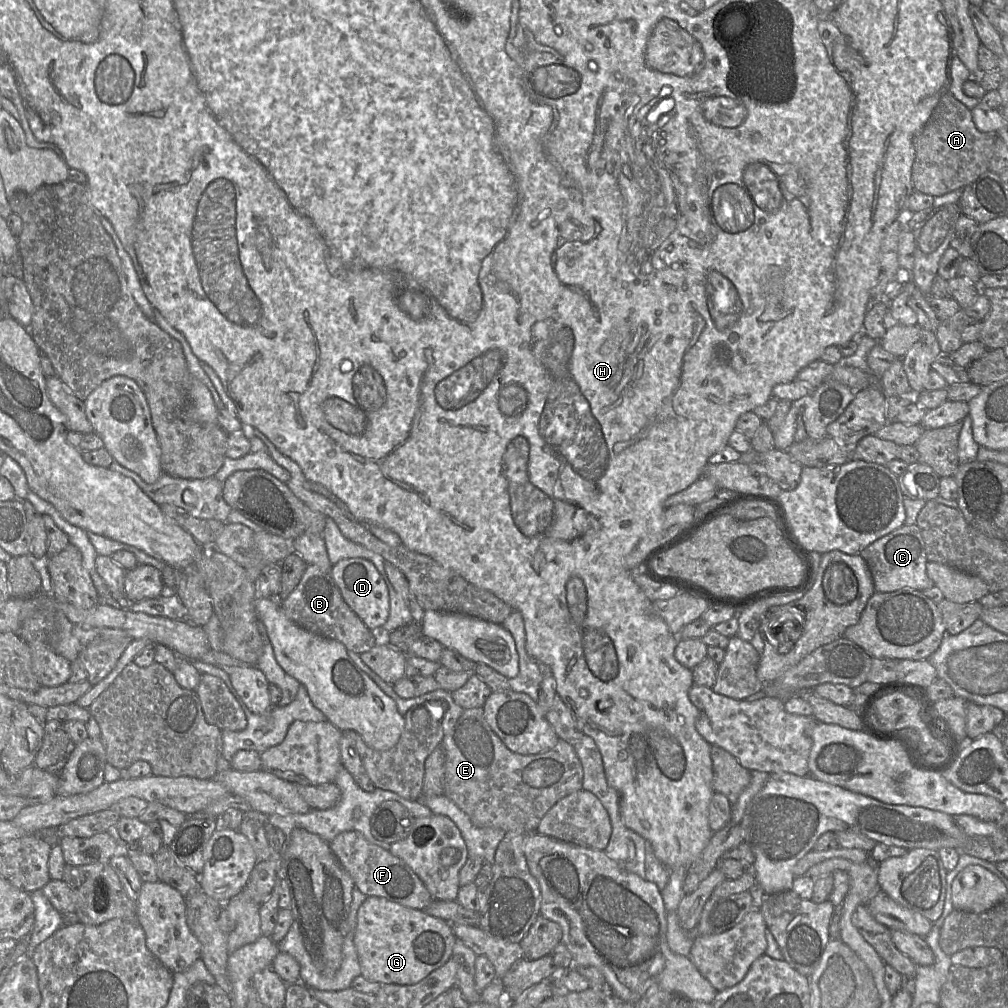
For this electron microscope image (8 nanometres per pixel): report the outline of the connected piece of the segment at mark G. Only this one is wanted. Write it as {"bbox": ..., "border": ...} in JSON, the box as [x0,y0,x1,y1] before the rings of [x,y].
{"bbox":[354,896,456,984],"border":[[[367,896],[357,913],[354,945],[360,976],[370,982],[417,984],[452,958],[456,940],[449,922],[385,898]]]}

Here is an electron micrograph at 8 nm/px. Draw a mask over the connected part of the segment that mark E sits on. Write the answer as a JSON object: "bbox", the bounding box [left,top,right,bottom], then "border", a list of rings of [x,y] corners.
{"bbox":[441,708,583,833],"border":[[[483,708],[464,709],[441,742],[444,752],[444,795],[479,828],[534,833],[546,813],[562,798],[582,789],[583,769],[573,745],[559,739],[556,746],[535,755],[510,751],[486,722]]]}

